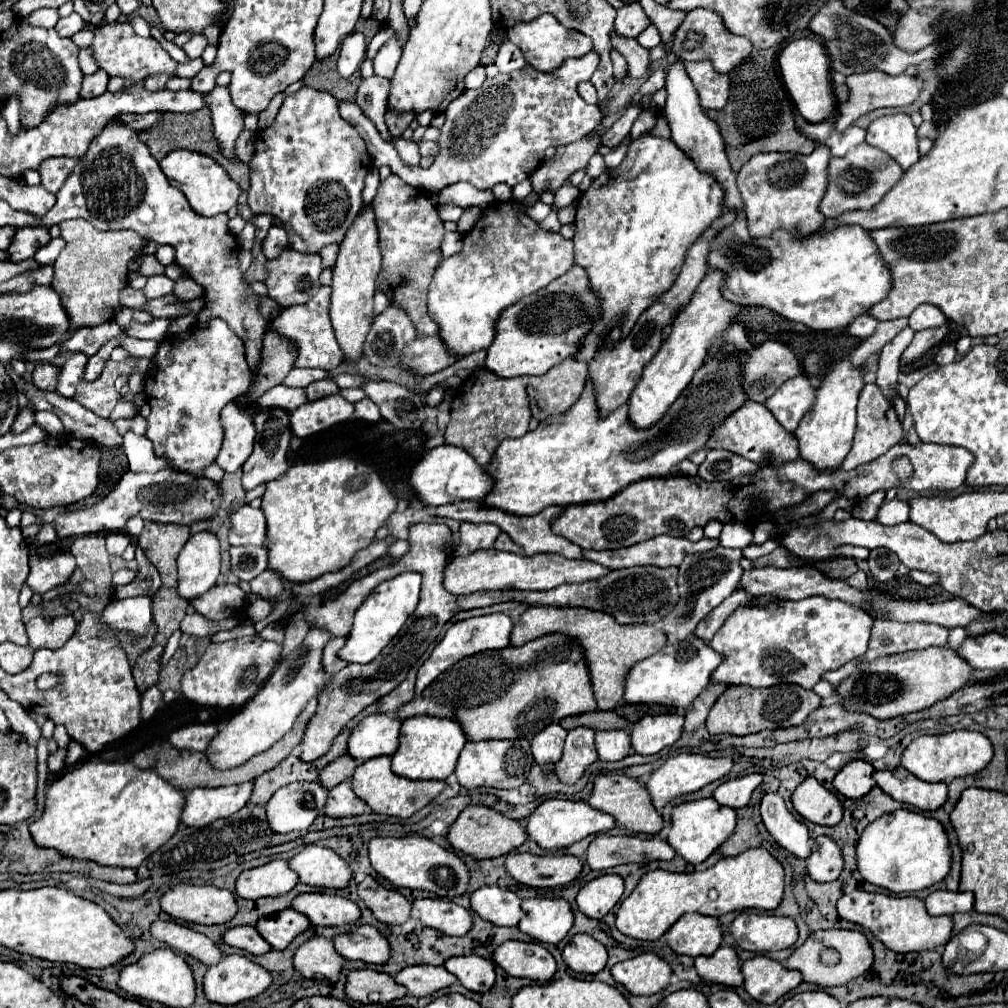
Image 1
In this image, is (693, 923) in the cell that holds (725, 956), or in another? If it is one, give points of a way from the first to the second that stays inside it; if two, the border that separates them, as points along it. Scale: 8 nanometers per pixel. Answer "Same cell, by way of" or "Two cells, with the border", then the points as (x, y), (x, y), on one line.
Two cells, with the border (694, 959), (697, 956), (708, 956), (714, 954), (723, 944)

